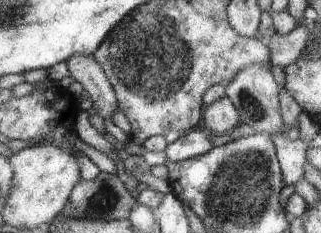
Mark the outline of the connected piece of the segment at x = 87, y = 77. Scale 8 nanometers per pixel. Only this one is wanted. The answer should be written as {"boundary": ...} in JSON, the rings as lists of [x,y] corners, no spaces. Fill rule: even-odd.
{"boundary":[[[93,54],[73,55],[66,61],[72,79],[79,81],[92,98],[92,112],[111,120],[111,113],[117,108],[114,88]]]}

